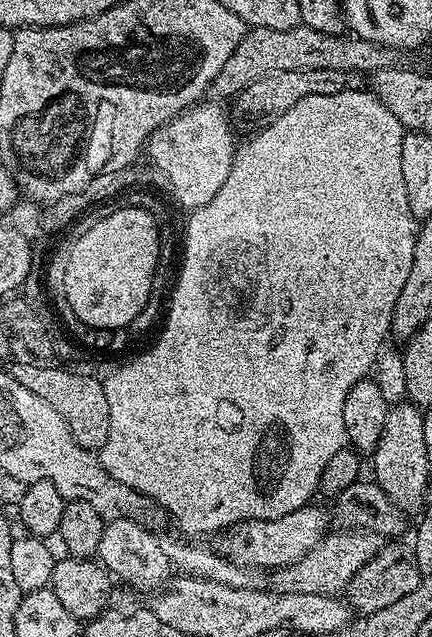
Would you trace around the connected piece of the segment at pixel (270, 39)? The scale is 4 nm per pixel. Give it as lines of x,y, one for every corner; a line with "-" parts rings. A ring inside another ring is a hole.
302,25
289,29
253,27
243,36
237,49
233,49
233,57
225,61
221,73
213,77
209,95
215,101
227,101
227,98
230,100
249,85
253,85
253,81
261,81
261,77
269,77
273,73
293,73
305,69
345,69
374,73
392,66
396,59
396,52
390,47
363,39
354,33
334,35

